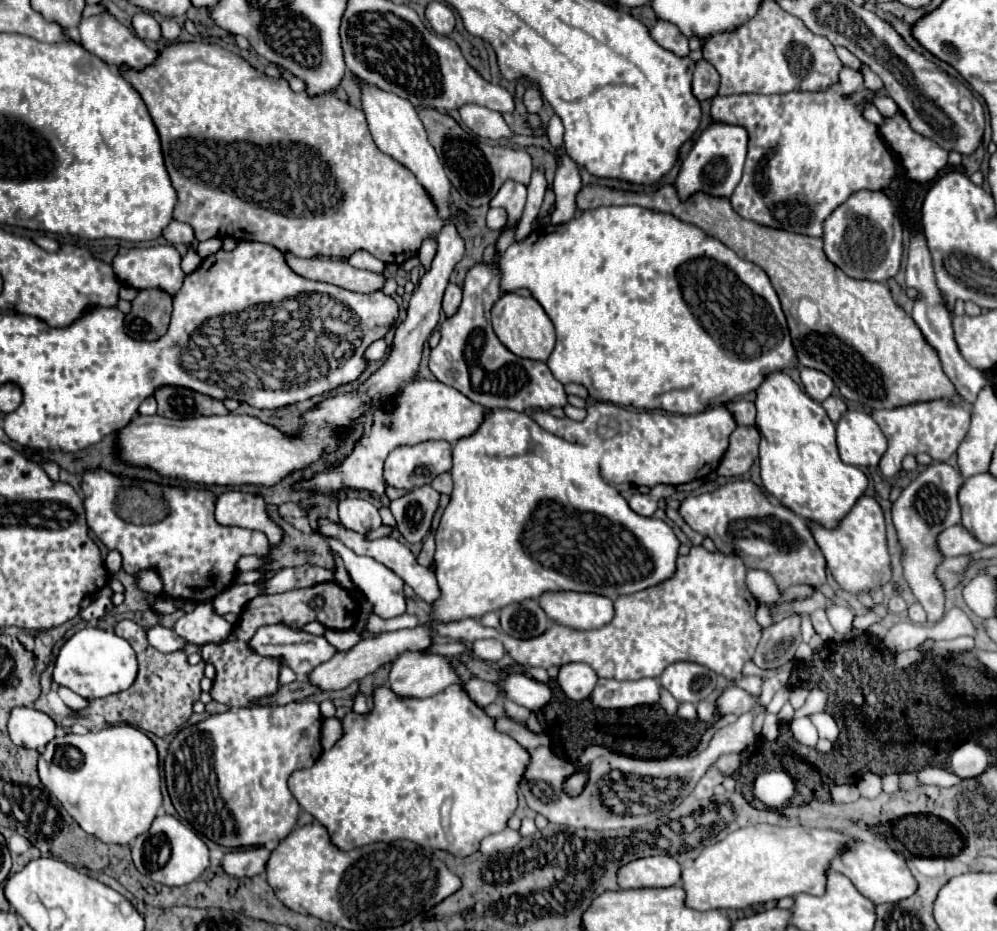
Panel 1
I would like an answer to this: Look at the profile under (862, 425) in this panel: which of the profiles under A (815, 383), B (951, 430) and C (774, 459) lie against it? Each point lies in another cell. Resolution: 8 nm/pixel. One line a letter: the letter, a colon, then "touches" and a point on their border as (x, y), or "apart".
A: apart
B: touches (884, 437)
C: touches (839, 452)

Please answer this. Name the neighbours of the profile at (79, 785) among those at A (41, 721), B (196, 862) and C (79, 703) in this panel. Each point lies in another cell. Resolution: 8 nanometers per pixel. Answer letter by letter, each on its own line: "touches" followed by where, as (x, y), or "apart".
A: touches (47, 743)
B: touches (153, 821)
C: apart

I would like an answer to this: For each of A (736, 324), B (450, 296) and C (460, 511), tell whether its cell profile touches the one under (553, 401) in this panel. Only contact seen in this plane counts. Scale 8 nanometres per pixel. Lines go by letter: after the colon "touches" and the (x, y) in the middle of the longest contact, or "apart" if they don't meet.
A: touches (501, 276)
B: touches (459, 305)
C: touches (509, 408)

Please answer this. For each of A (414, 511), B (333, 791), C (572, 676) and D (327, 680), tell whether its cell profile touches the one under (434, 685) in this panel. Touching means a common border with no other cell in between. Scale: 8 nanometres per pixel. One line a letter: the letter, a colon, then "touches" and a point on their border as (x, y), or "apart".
A: apart
B: touches (420, 697)
C: apart
D: touches (410, 649)

